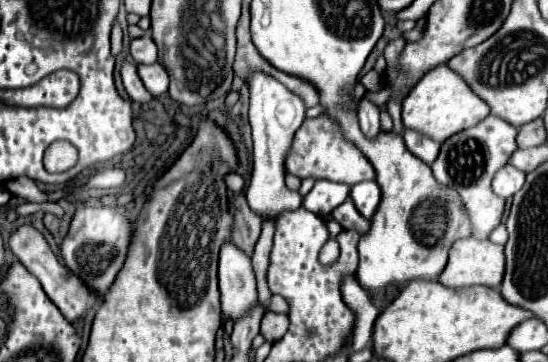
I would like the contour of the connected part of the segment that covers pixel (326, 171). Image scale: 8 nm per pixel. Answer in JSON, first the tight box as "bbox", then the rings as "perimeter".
{"bbox":[284,115,376,187],"perimeter":[[[328,115],[306,119],[302,123],[302,127],[294,135],[294,141],[286,155],[284,167],[286,167],[286,173],[296,175],[300,179],[306,179],[306,177],[328,179],[328,181],[336,181],[336,183],[346,183],[350,187],[356,183],[362,183],[362,181],[376,179],[372,163],[352,141],[344,139],[344,133],[342,133],[338,121],[330,119]]]}

